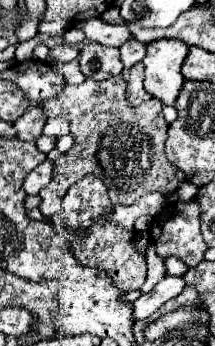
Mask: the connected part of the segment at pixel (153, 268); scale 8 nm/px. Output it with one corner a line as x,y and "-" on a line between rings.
148,244
146,260
148,260
148,278
146,278
146,282
142,284
142,288
140,288
142,292
150,292
150,290
154,288
154,284
156,284
156,282
160,282
160,272
162,272
162,274
166,272
164,262
160,262
160,258
156,256
156,252
154,252
154,246
152,246
152,244

